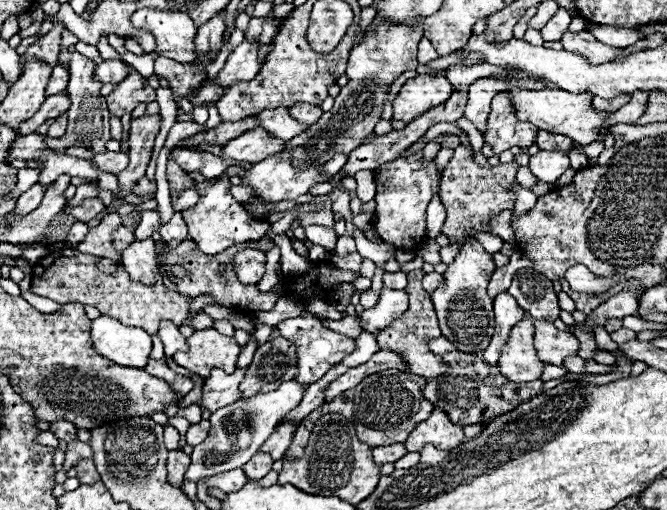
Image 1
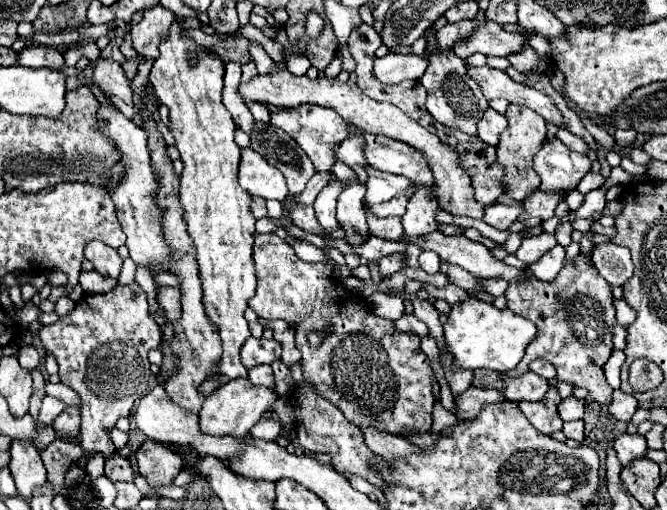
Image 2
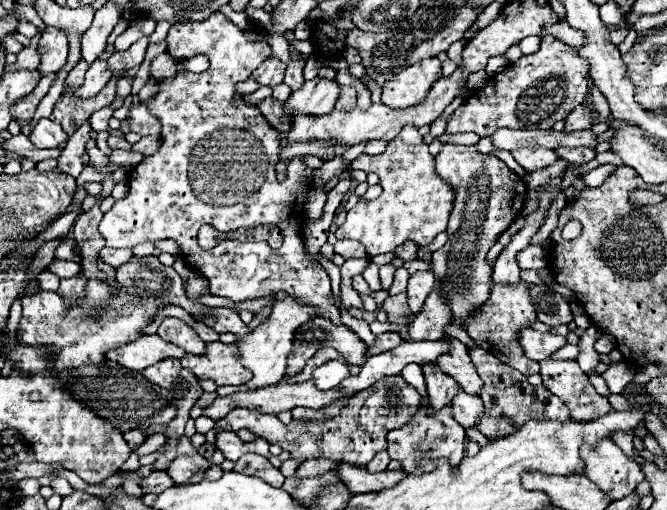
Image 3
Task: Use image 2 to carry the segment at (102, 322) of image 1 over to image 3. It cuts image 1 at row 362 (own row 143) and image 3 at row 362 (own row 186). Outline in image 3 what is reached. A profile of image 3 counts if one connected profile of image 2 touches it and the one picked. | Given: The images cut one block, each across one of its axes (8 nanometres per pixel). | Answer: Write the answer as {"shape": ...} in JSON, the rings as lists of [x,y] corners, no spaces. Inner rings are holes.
{"shape":[[[158,334],[142,336],[136,342],[130,342],[122,348],[114,348],[114,350],[106,352],[108,360],[118,362],[120,366],[124,366],[128,370],[136,370],[136,372],[140,372],[164,358],[182,358],[182,356],[184,356],[184,348],[176,348],[176,344],[168,344]]]}

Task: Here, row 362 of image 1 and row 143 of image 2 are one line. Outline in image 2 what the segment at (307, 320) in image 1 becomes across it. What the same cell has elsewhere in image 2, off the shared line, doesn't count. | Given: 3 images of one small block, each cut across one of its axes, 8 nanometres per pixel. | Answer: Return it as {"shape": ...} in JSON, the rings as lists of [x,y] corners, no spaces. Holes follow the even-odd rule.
{"shape":[[[300,106],[300,108],[284,108],[276,114],[272,114],[272,124],[276,124],[278,128],[282,128],[290,138],[294,138],[298,142],[298,146],[308,154],[308,158],[312,160],[314,168],[318,172],[328,172],[334,162],[334,146],[338,146],[344,138],[348,138],[348,122],[344,122],[334,110],[330,108],[322,108],[322,106]]]}

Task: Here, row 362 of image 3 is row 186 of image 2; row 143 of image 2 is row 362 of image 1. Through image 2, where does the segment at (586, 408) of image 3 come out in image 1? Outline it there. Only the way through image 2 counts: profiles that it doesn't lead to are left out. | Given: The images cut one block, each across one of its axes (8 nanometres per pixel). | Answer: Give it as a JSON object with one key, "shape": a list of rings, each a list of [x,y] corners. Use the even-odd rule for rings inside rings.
{"shape":[[[524,314],[524,318],[532,320],[534,324],[534,344],[538,350],[540,360],[544,364],[556,364],[562,366],[566,356],[576,356],[580,344],[570,332],[562,332],[554,328],[550,320],[534,320],[530,314]]]}

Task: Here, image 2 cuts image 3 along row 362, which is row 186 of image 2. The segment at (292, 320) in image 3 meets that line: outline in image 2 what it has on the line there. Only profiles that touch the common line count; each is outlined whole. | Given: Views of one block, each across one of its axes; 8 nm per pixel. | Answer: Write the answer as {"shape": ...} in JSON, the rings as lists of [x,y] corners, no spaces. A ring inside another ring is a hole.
{"shape":[[[242,148],[242,160],[240,160],[240,184],[244,190],[248,190],[252,196],[260,198],[274,198],[282,202],[288,196],[286,180],[284,176],[272,168],[258,152],[252,148]]]}

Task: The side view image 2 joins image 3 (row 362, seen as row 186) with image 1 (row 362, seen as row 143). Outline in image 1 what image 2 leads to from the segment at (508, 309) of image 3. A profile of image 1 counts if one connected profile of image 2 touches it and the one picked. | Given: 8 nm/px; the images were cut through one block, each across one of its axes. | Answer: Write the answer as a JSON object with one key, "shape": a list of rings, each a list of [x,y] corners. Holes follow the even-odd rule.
{"shape":[[[520,320],[512,328],[508,344],[500,354],[498,368],[506,380],[516,384],[532,382],[542,376],[544,362],[536,356],[534,328],[530,320]]]}

